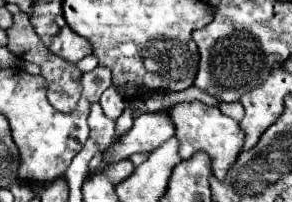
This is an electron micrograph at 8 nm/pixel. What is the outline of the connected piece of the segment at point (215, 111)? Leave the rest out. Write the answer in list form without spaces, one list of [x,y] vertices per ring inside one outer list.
[[[181,102],[181,104],[173,104],[165,110],[161,110],[163,114],[167,114],[167,118],[173,122],[175,126],[175,138],[179,138],[179,156],[181,158],[189,158],[193,152],[197,150],[203,150],[209,154],[211,158],[211,170],[213,174],[223,180],[229,166],[235,162],[239,150],[241,150],[241,144],[243,144],[243,132],[239,128],[239,124],[221,114],[219,108],[215,106],[207,106],[203,102]]]

